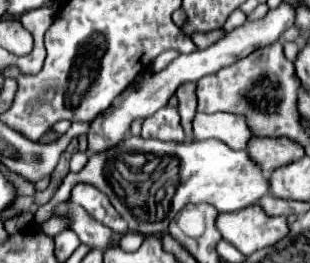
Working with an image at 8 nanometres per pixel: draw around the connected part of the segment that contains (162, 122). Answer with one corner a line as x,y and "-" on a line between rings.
164,107
154,113
154,117
148,117
142,125
142,137
156,137
160,141
186,141
184,129
180,125
180,115
176,107

